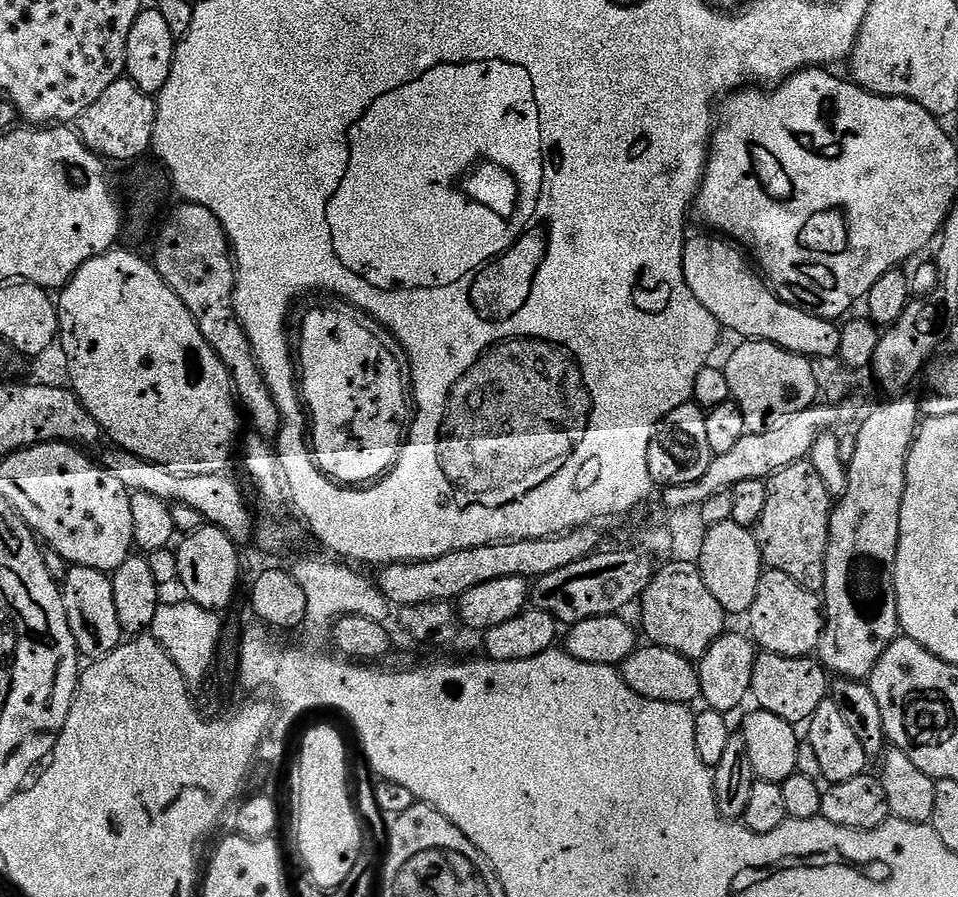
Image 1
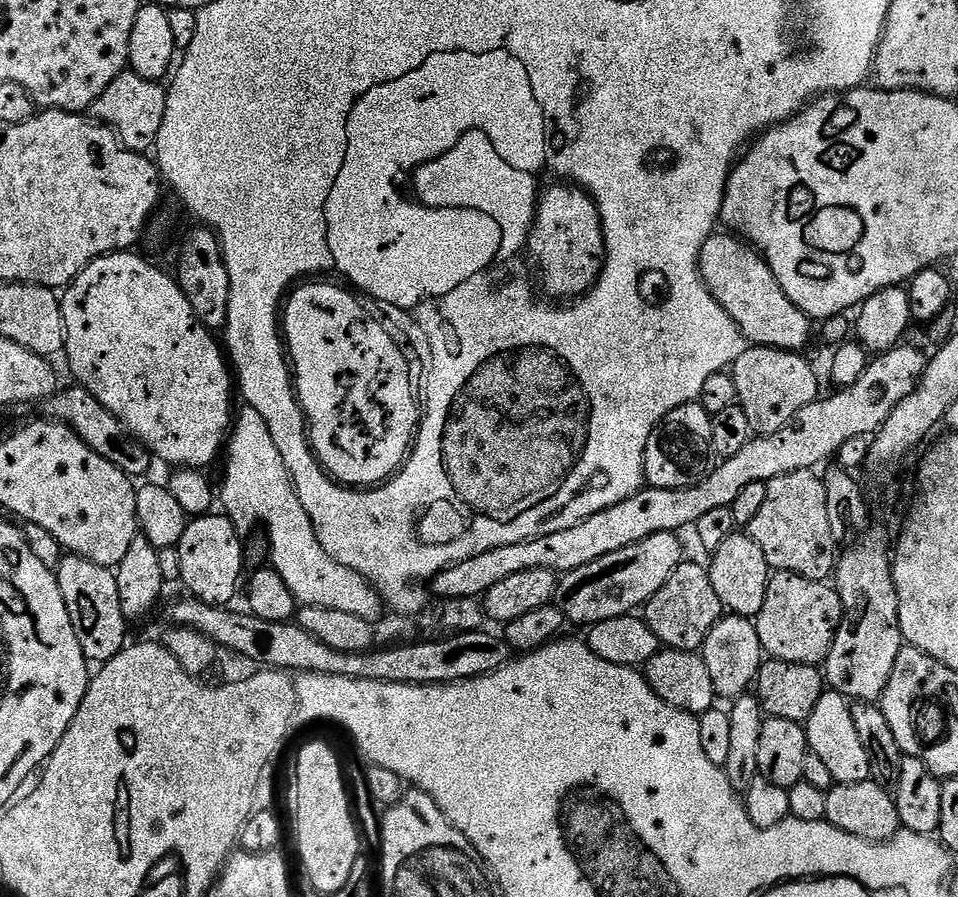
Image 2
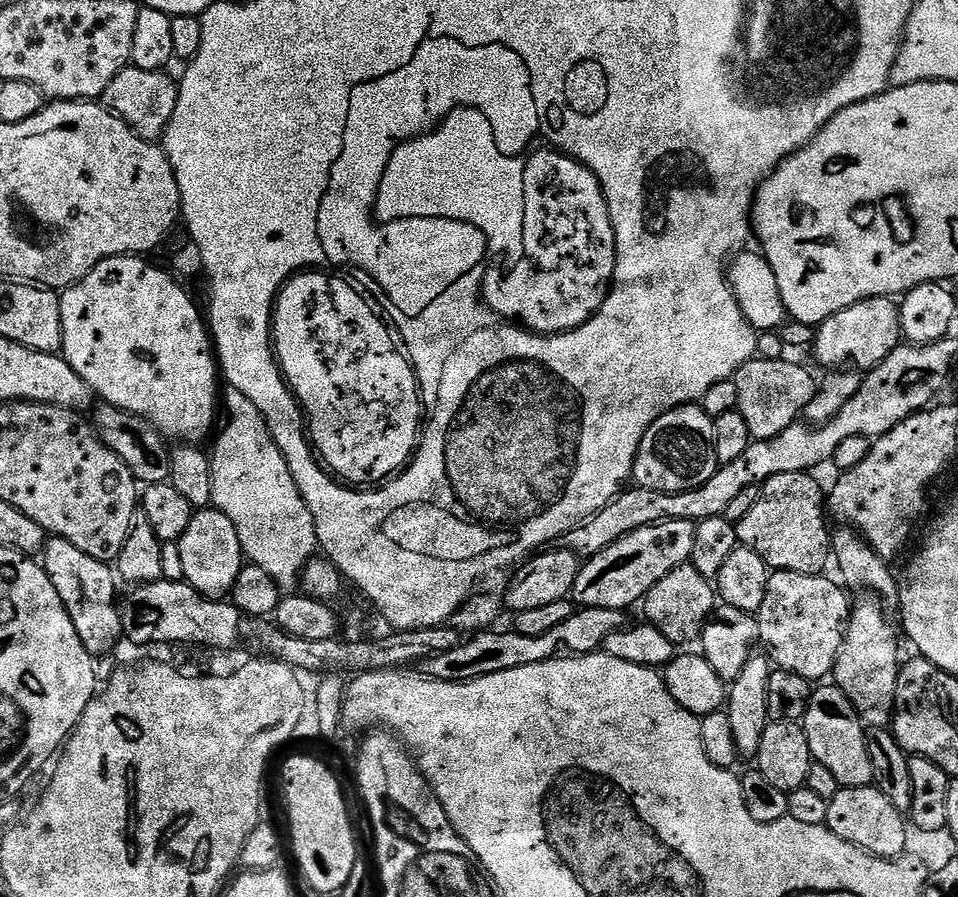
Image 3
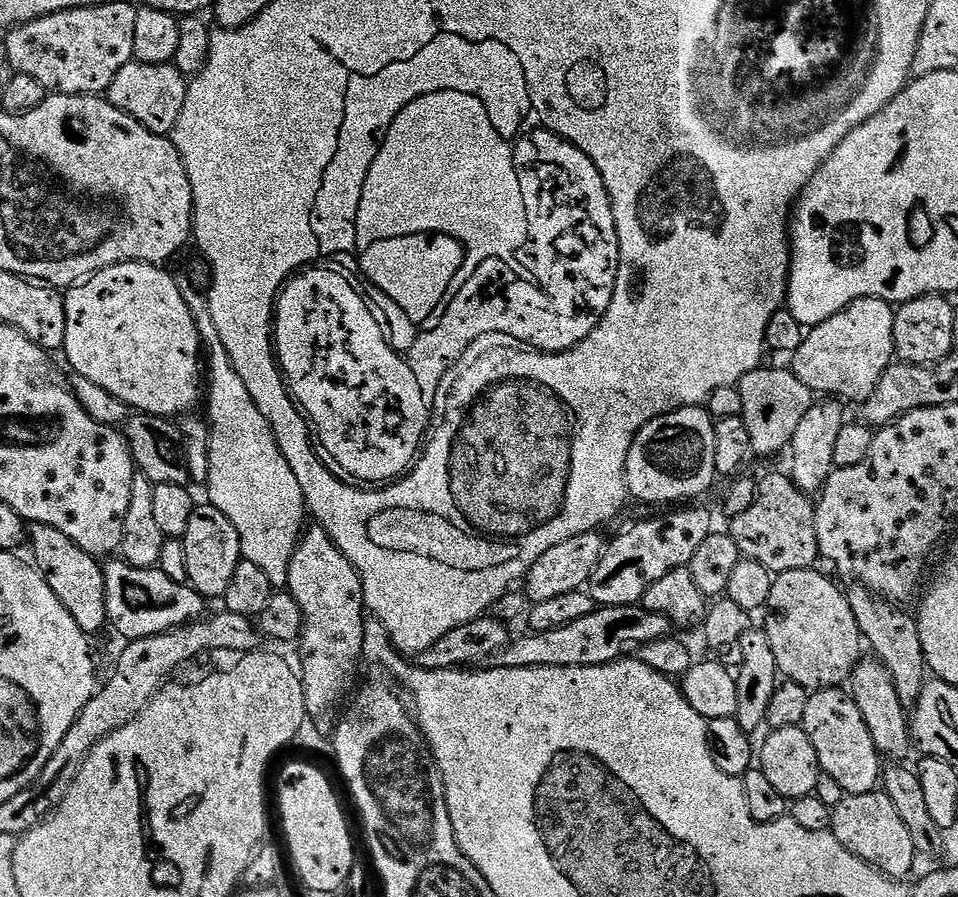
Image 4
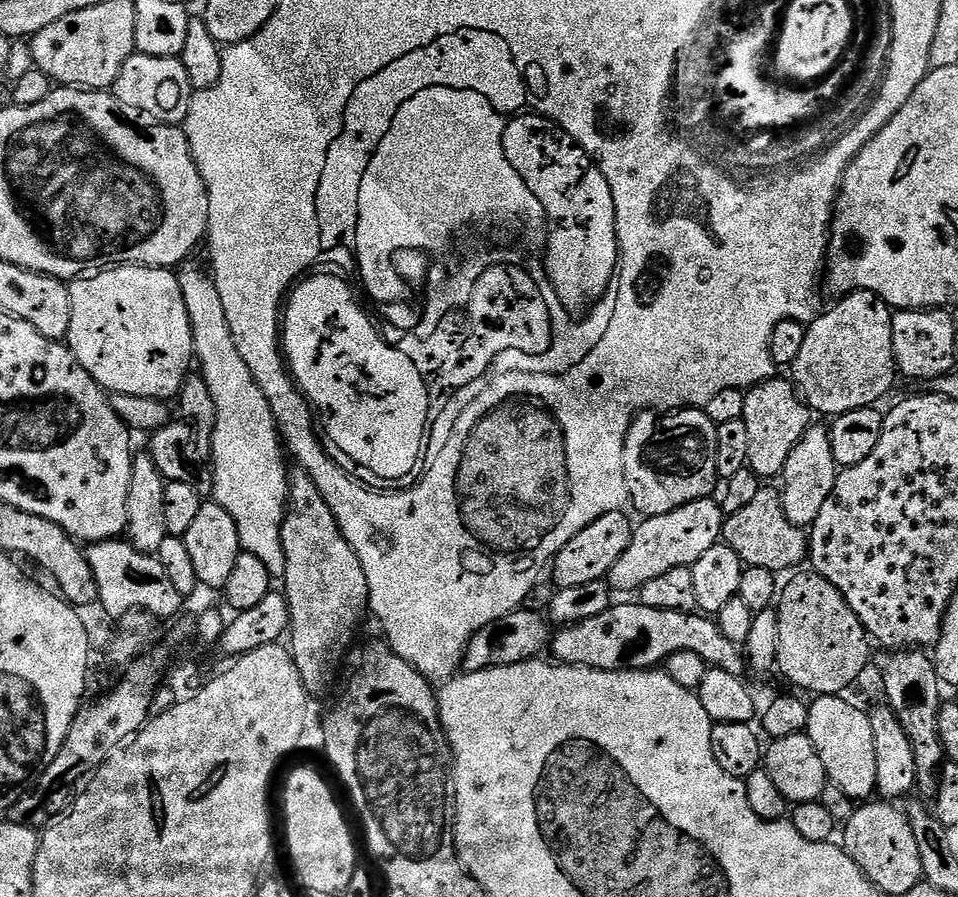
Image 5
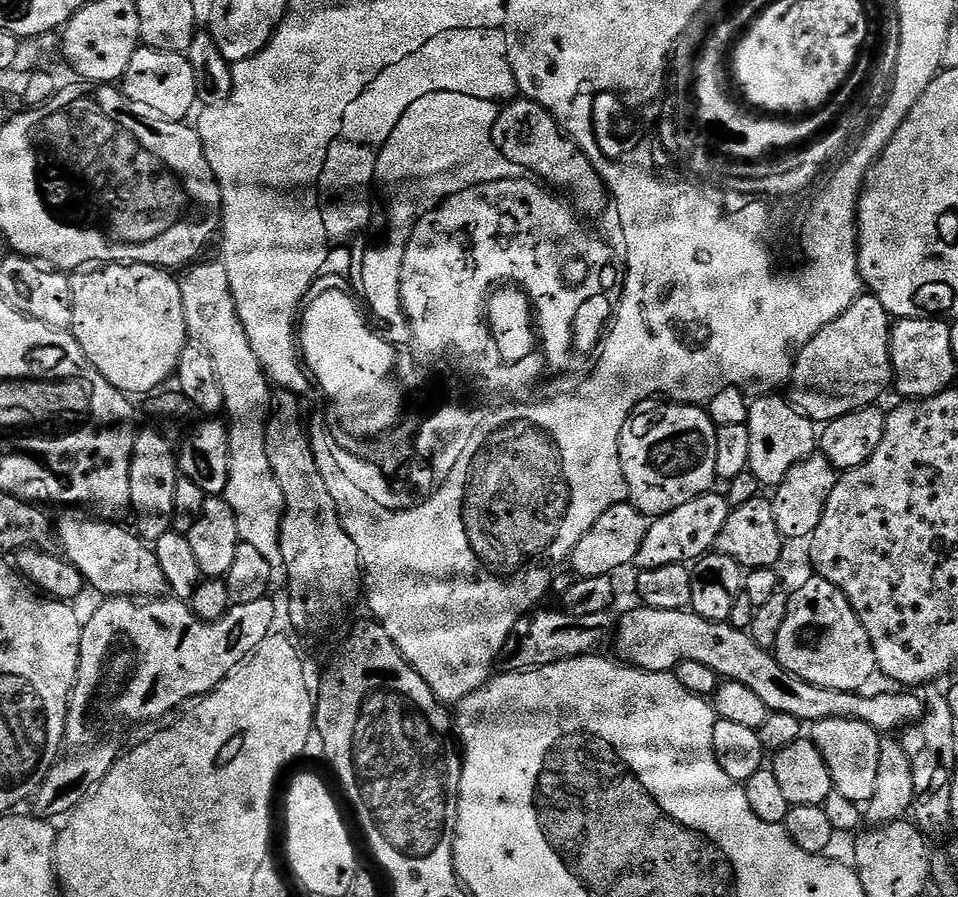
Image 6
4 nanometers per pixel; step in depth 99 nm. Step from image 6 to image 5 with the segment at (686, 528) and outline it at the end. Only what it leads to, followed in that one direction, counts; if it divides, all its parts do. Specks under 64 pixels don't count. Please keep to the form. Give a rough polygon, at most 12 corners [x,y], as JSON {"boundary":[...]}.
{"boundary":[[715,499],[641,519],[614,562],[613,589],[635,593],[691,568],[721,543]]}

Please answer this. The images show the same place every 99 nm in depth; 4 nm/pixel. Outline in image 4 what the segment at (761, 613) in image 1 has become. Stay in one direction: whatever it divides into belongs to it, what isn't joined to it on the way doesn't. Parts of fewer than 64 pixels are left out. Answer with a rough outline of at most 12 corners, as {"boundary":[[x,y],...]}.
{"boundary":[[779,573],[766,631],[784,680],[851,681],[862,637],[845,589]]}

